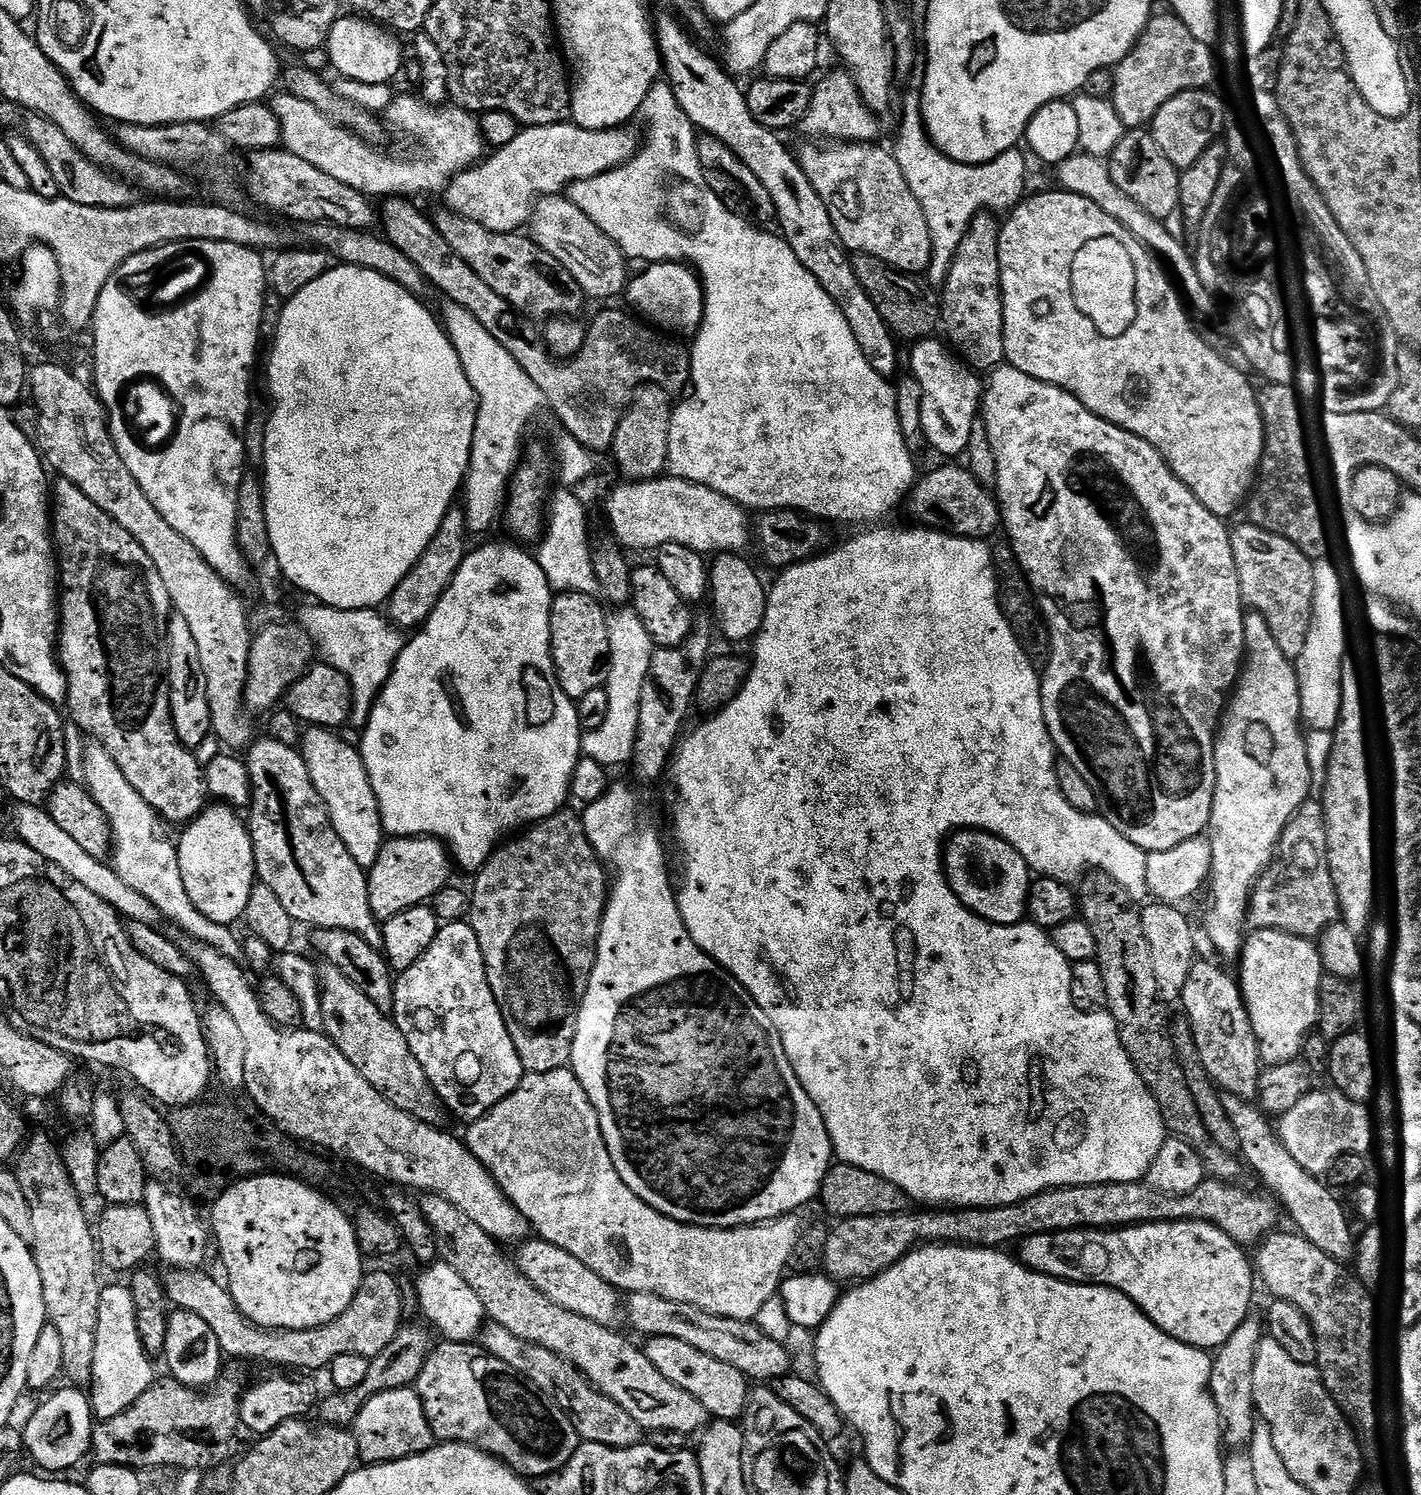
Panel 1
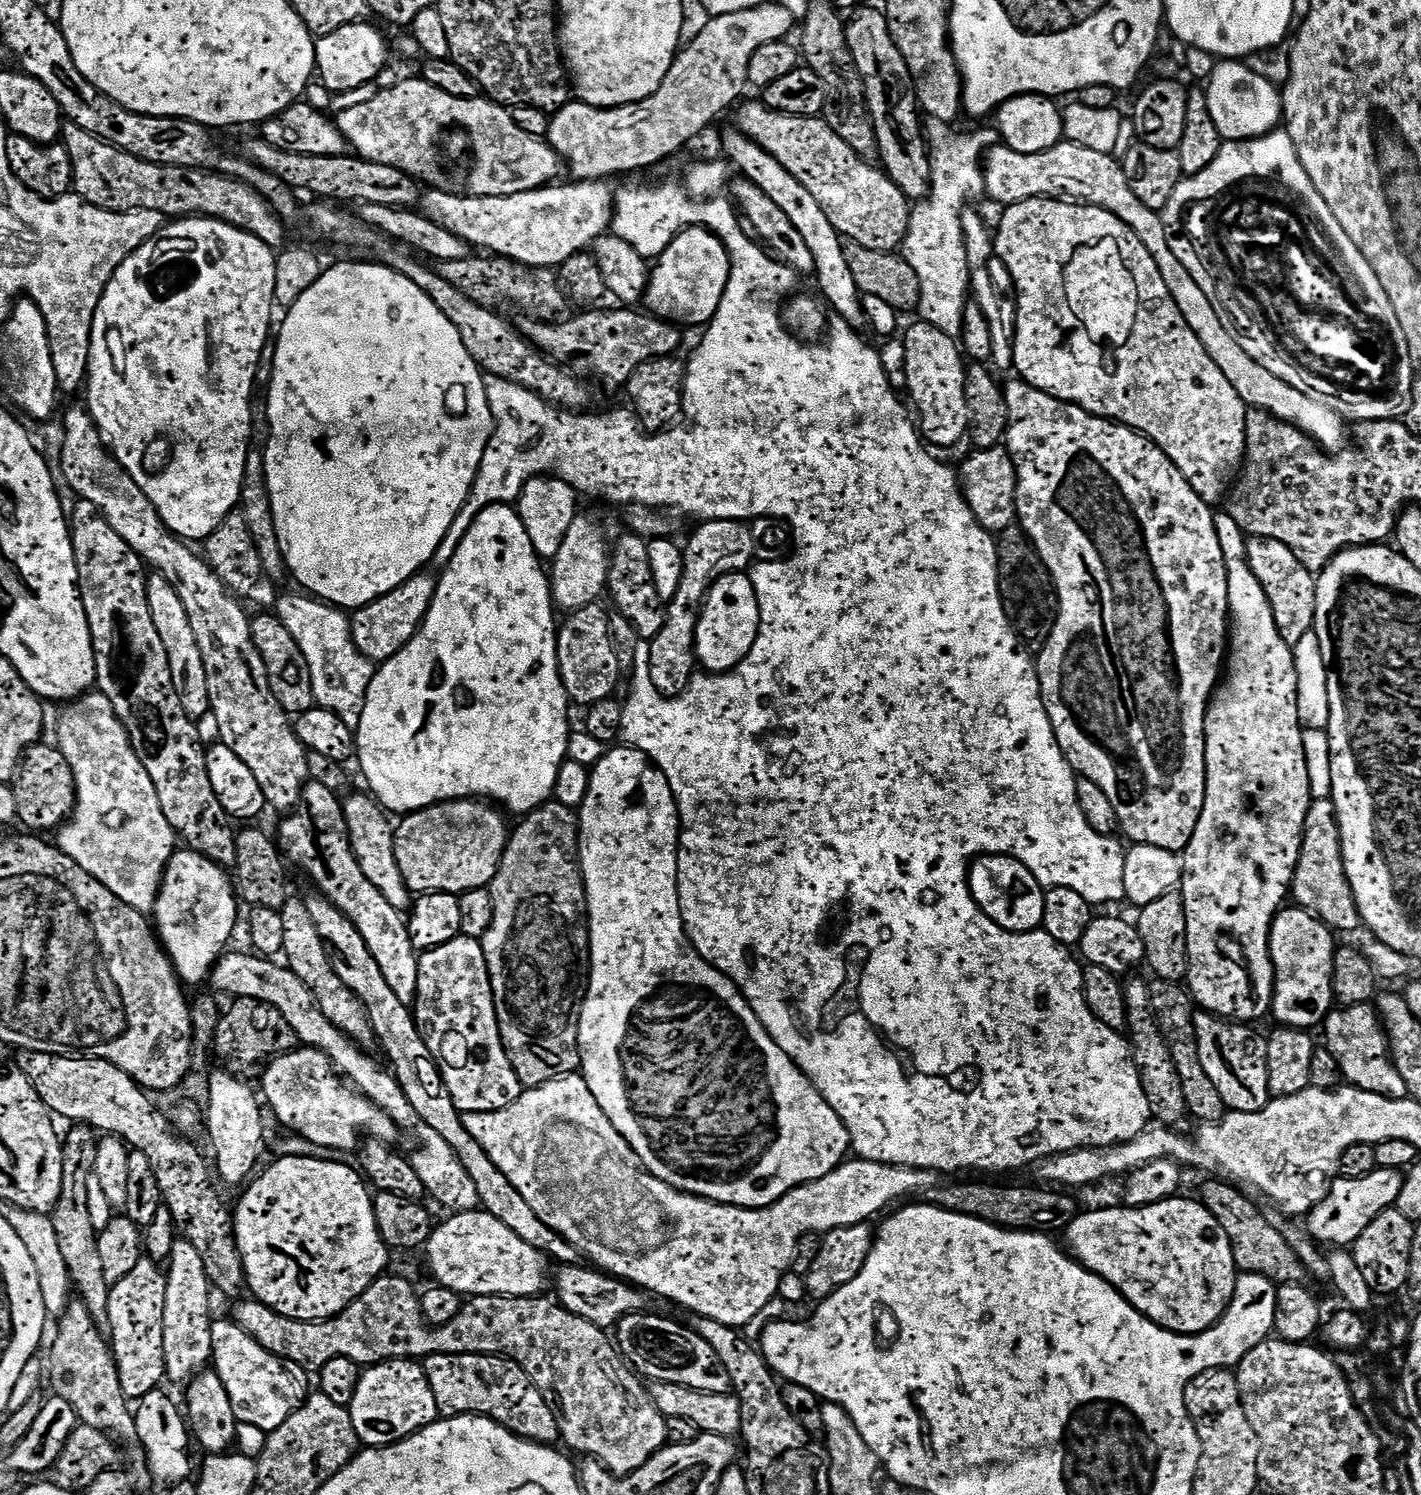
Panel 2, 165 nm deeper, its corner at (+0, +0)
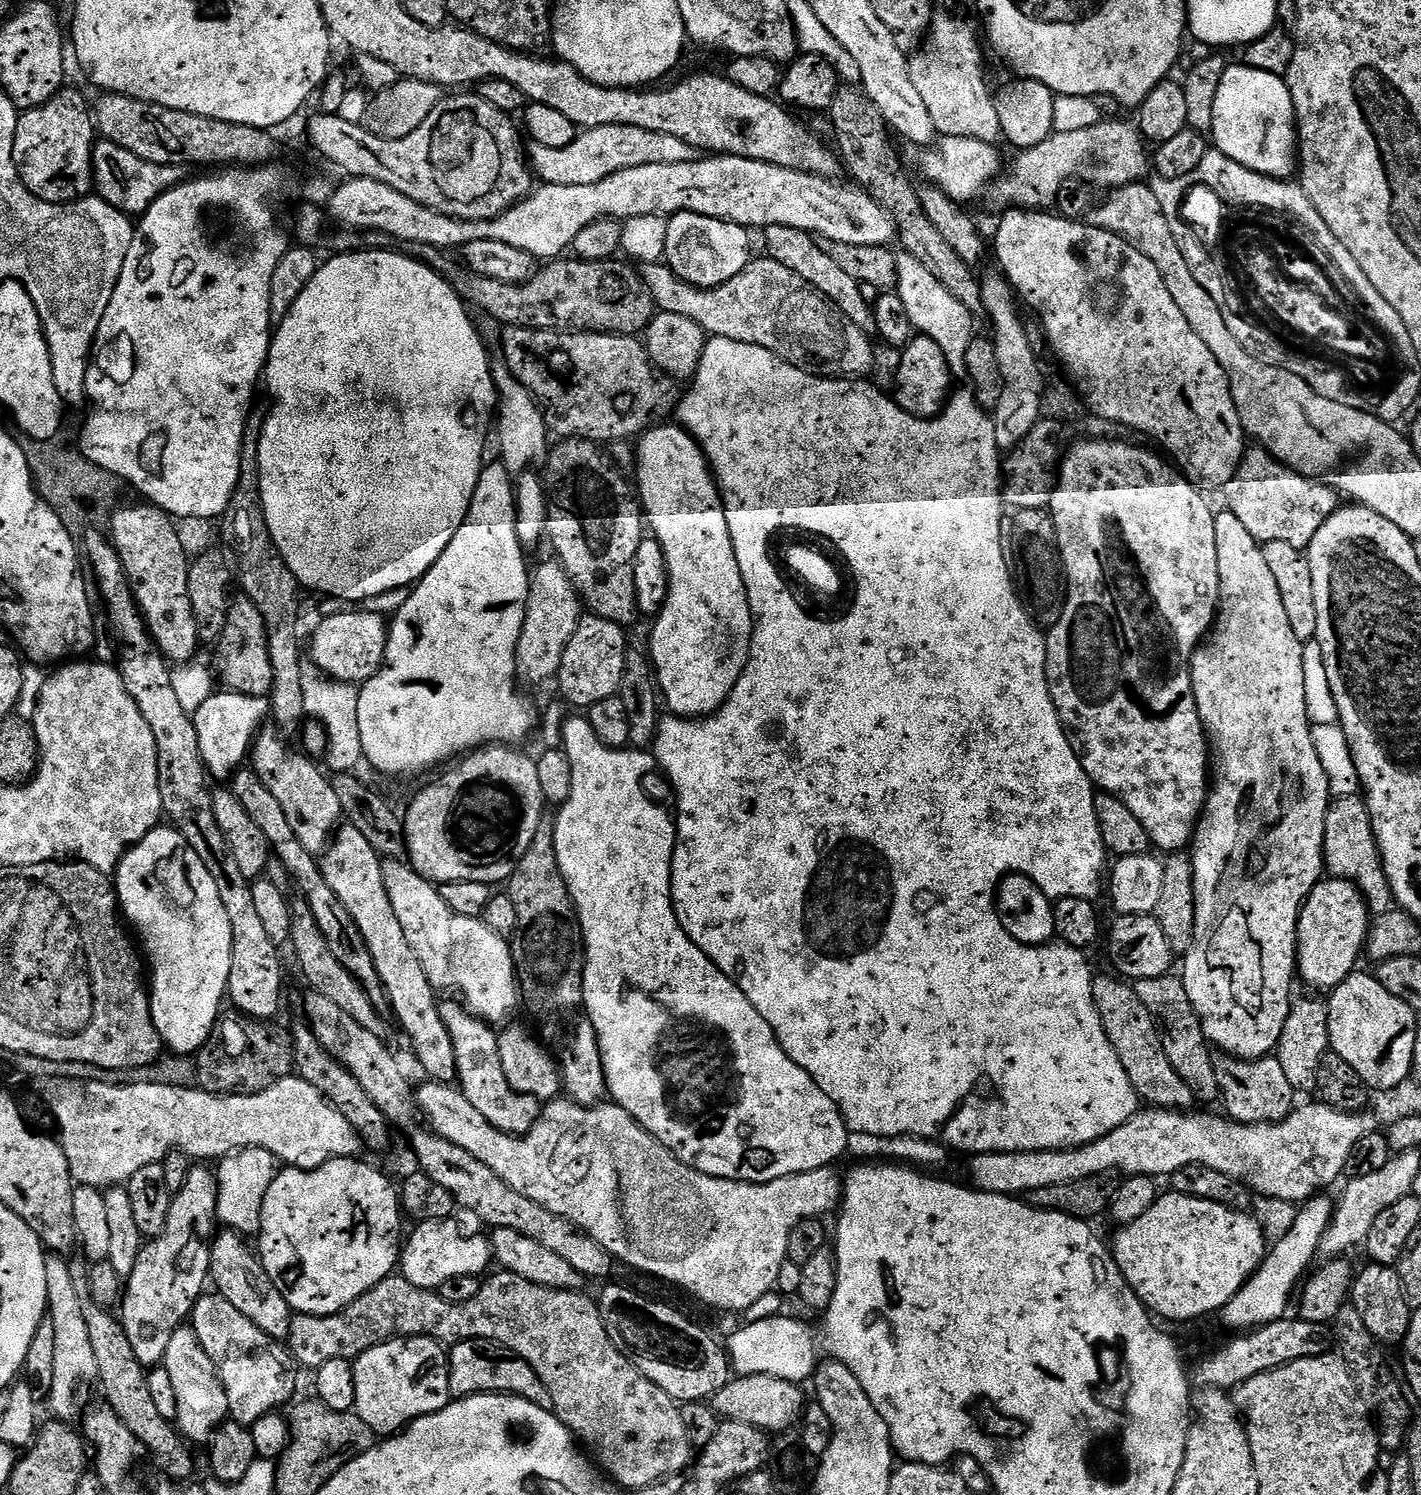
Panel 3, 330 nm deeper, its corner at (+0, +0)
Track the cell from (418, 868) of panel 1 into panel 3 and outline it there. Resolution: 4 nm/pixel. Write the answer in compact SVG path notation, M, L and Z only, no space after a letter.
M485 746L473 751L452 766L457 768L426 785L409 802L408 813L402 816L406 856L419 876L437 886L450 882L486 882L496 886L499 880L512 879L518 862L522 862L530 842L534 842L534 834L538 834L546 809L536 760L520 750L516 746Z

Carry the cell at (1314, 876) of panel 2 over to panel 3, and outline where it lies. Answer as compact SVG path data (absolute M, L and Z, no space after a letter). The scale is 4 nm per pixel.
M1360 794L1337 796L1329 803L1324 821L1324 867L1327 875L1337 880L1351 880L1364 893L1364 901L1368 903L1368 910L1372 916L1381 916L1389 912L1394 906L1394 901L1378 850L1374 826L1370 822L1368 801Z

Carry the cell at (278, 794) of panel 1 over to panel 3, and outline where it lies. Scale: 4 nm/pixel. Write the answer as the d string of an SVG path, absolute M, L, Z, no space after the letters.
M348 822L337 831L326 859L328 864L326 860L323 865L326 882L330 882L330 890L334 890L346 910L350 910L358 930L362 930L362 938L366 938L380 980L387 991L390 1010L404 1027L416 1051L416 1060L428 1075L425 1077L437 1084L452 1084L458 1076L456 1042L446 1026L444 1015L440 1013L437 989L426 978L426 970L422 970L422 962L418 954L414 954L410 942L406 942L406 930L402 930L402 922L398 922L398 914L394 914L382 874L381 855L366 842L365 835Z

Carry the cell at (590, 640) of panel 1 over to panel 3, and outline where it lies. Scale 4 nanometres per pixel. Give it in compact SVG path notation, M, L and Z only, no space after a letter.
M591 614L585 615L580 621L578 630L574 630L574 638L570 638L570 646L566 646L566 654L562 654L562 662L558 673L560 680L560 692L565 696L563 699L569 705L573 704L573 709L587 710L594 706L594 702L602 702L602 698L610 698L619 693L622 686L622 678L628 670L628 636L621 625L610 622L601 616Z

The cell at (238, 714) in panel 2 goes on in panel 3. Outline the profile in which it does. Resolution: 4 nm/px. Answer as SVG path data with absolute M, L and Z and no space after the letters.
M264 726L250 751L250 767L262 778L266 790L278 798L282 810L286 810L286 818L290 818L290 826L294 826L294 834L298 834L298 842L310 850L310 854L319 857L327 853L338 829L342 824L344 810L334 792L329 773L311 756L303 751L291 748L284 740L279 728Z

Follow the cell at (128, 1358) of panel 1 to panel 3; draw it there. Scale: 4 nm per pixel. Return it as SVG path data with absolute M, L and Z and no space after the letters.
M197 1163L186 1174L182 1190L172 1197L162 1234L141 1247L134 1270L126 1278L118 1316L145 1370L163 1365L174 1330L191 1317L192 1307L205 1295L204 1283L209 1283L212 1271L212 1242L218 1231L217 1202L215 1171L207 1163Z

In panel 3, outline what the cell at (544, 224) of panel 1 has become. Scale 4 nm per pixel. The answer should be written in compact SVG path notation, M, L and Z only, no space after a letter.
M767 258L753 259L730 282L722 282L722 286L713 288L695 288L688 284L667 263L657 262L645 264L642 275L650 294L656 300L656 307L662 312L682 314L685 318L694 318L698 326L702 326L709 337L721 336L734 342L746 342L754 346L762 346L770 350L787 364L792 364L798 370L811 372L813 376L829 378L864 378L872 368L872 344L869 333L858 330L844 311L830 298L826 298L817 288L810 286L806 278L798 278L794 270L786 270L782 262L774 262Z

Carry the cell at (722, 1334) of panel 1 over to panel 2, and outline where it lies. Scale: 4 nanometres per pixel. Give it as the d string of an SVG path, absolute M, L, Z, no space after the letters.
M565 1264L557 1267L554 1272L555 1299L566 1310L570 1310L570 1314L578 1318L586 1318L586 1322L594 1322L599 1328L612 1330L622 1318L635 1312L645 1311L646 1296L641 1289L629 1284L626 1280L601 1272L595 1267L584 1267L580 1264Z

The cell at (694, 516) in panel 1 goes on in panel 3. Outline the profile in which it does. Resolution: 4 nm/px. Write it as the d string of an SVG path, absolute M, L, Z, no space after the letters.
M551 558L545 564L535 565L530 576L528 588L528 617L522 630L522 638L516 651L516 662L519 671L528 680L548 680L557 675L562 662L562 654L566 654L566 646L570 646L570 638L574 638L574 630L578 630L582 619L582 601L576 592L576 587L572 585L572 580L568 577L559 559Z

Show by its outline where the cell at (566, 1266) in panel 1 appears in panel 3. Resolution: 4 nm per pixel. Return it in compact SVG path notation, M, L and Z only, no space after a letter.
M455 1219L426 1220L417 1223L415 1225L416 1229L412 1232L412 1237L409 1240L407 1237L406 1243L403 1245L400 1253L398 1268L407 1280L414 1282L414 1286L439 1290L442 1282L446 1282L446 1278L458 1278L462 1274L483 1277L489 1271L487 1268L490 1266L493 1267L494 1257L489 1237L487 1235L464 1236L463 1230L456 1223Z

